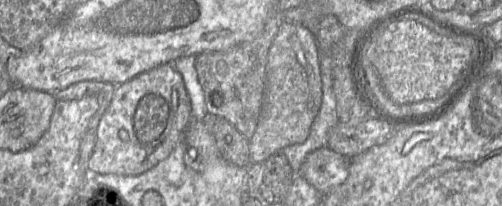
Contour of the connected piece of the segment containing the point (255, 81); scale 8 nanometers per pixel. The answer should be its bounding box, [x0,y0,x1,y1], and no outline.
[195,17,280,140]

